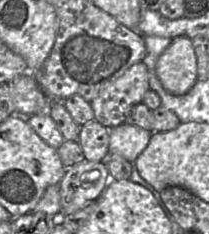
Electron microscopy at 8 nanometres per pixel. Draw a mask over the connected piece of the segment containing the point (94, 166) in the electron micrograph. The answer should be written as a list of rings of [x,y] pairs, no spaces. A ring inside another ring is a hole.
[[[83,160],[66,169],[59,182],[61,215],[69,215],[95,202],[110,181],[105,162]]]

